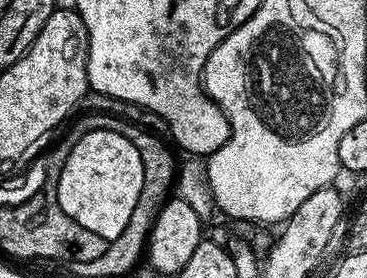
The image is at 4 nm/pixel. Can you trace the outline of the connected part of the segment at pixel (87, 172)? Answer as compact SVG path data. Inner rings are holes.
M90 130L68 152L68 160L64 160L64 168L60 172L60 180L56 183L58 206L80 228L88 228L88 232L96 232L108 244L116 240L128 228L132 220L132 212L136 209L136 200L140 200L140 188L144 188L144 164L140 164L140 152L136 152L136 144L128 140L119 130Z

